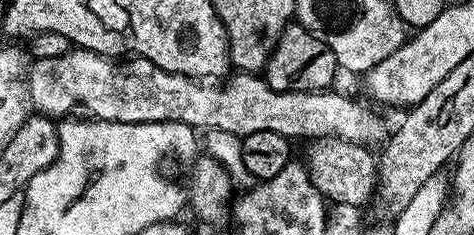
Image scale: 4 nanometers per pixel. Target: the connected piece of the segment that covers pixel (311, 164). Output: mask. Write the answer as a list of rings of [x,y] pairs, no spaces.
[[[329,135],[324,139],[311,140],[307,147],[309,149],[304,159],[308,168],[308,176],[321,196],[336,205],[346,204],[361,208],[367,206],[373,200],[377,187],[378,159],[369,148],[360,146],[356,142],[346,141],[338,137],[330,137]]]

